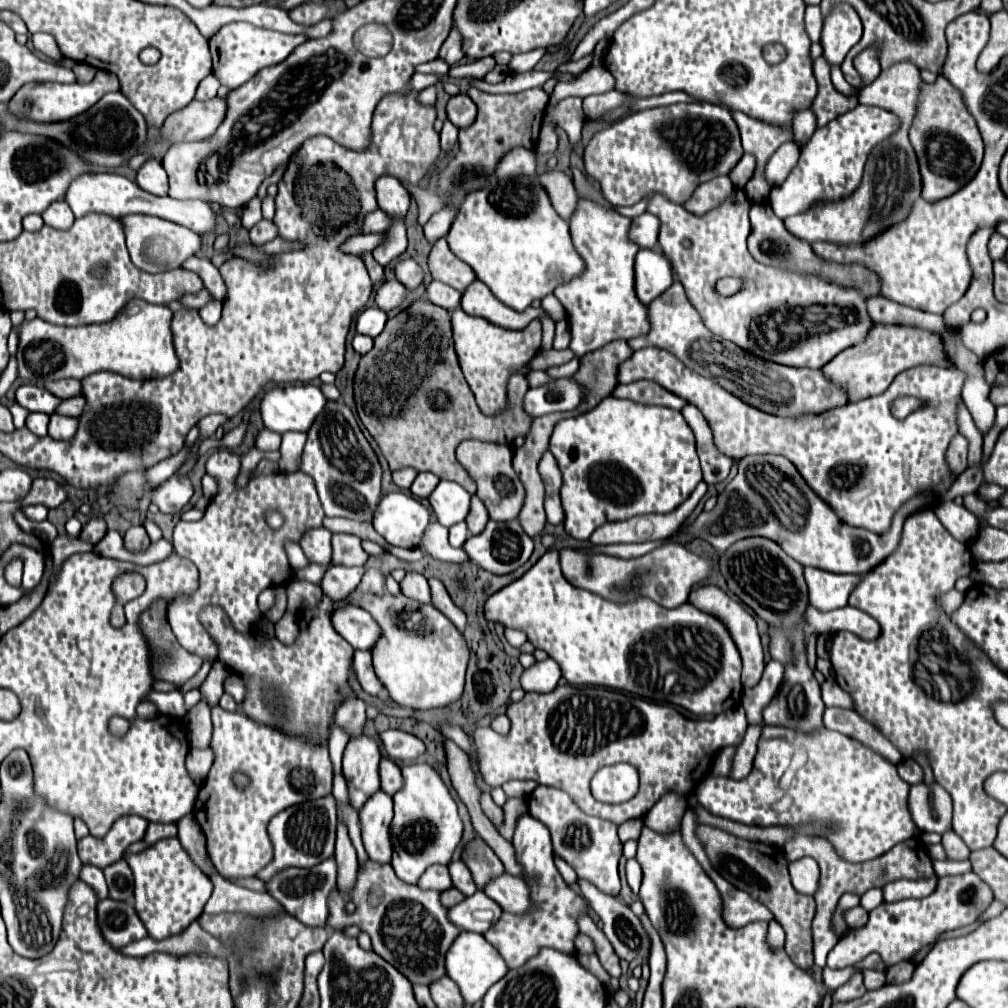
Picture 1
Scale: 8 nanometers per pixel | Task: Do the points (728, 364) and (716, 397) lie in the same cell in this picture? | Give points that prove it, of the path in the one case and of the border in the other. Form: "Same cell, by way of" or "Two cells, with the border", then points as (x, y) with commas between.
Two cells, with the border (711, 383), (717, 383), (729, 394), (735, 395), (744, 403), (757, 410), (763, 410), (765, 414), (772, 414), (781, 418), (794, 418)

